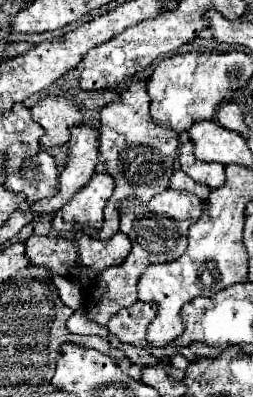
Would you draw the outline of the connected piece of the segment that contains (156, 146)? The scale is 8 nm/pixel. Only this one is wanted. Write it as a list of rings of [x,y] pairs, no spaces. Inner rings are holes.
[[[132,83],[122,97],[106,105],[100,111],[100,159],[110,175],[116,179],[114,195],[108,199],[104,207],[104,223],[100,229],[88,229],[92,231],[92,237],[106,241],[118,231],[118,219],[120,219],[120,201],[128,199],[130,195],[136,197],[142,203],[148,203],[154,195],[164,193],[168,189],[170,175],[174,173],[174,159],[178,149],[178,135],[170,133],[170,129],[158,129],[150,121],[148,113],[148,95],[146,95],[146,83]]]

